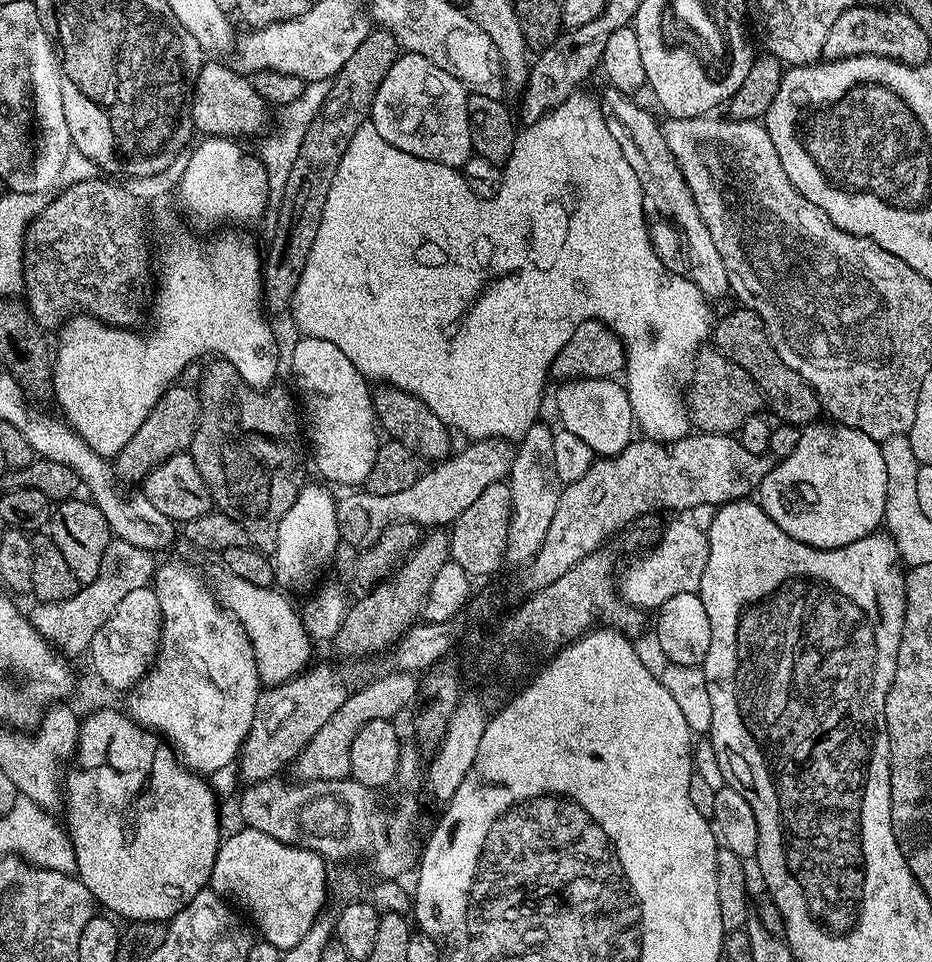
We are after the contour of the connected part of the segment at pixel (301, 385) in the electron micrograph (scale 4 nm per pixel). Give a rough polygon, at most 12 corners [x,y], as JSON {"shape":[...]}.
{"shape":[[334,342],[292,348],[311,463],[363,485],[381,446],[373,389]]}

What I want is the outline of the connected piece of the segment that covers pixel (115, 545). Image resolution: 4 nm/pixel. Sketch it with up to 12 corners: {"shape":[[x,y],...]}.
{"shape":[[113,538],[102,570],[29,620],[75,658],[126,594],[153,583],[153,553]]}

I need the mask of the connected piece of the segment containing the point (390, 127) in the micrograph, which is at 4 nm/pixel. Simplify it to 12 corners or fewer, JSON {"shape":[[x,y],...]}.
{"shape":[[422,54],[396,57],[370,122],[390,146],[460,170],[469,95]]}

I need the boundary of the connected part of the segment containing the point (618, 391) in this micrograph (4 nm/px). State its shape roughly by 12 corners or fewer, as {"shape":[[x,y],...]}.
{"shape":[[616,378],[566,380],[559,427],[597,457],[633,443],[628,390]]}

